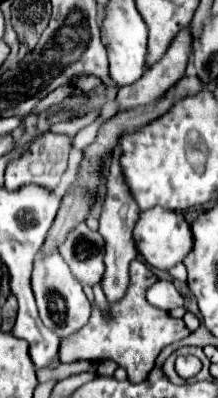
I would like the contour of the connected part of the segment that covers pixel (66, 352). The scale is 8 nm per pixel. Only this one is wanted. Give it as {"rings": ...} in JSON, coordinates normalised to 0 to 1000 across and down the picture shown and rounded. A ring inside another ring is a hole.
{"rings":[[[615,653],[596,663],[596,719],[587,719],[578,749],[560,749],[560,759],[505,764],[514,799],[477,804],[459,794],[459,779],[422,769],[431,779],[422,779],[413,809],[376,829],[358,829],[358,839],[330,839],[321,849],[284,854],[275,905],[321,915],[349,905],[459,910],[459,905],[514,899],[541,920],[578,925],[596,960],[661,960],[688,930],[706,925],[706,905],[734,889],[734,879],[872,839],[844,804],[807,804],[761,779],[734,779],[679,764],[670,729],[706,709],[725,709],[725,698],[642,653]]]}

